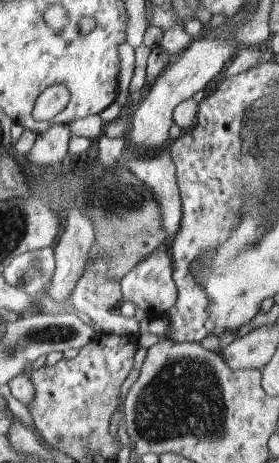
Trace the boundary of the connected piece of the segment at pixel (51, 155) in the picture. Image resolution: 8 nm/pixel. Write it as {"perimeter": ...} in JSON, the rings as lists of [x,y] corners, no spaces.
{"perimeter":[[[68,123],[53,124],[46,131],[37,134],[33,147],[25,156],[34,165],[59,163],[68,155],[71,134]]]}

